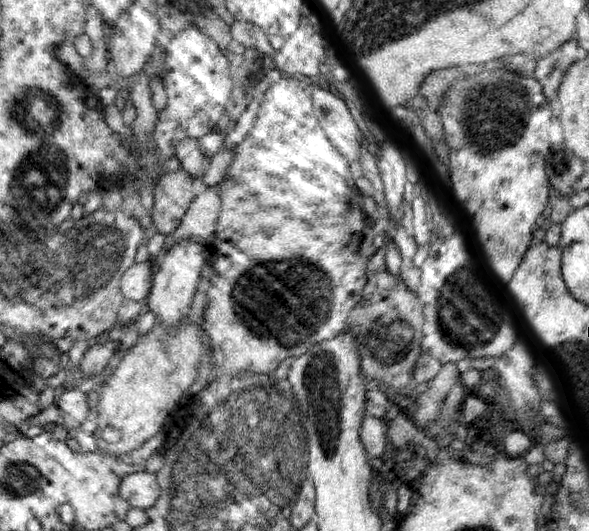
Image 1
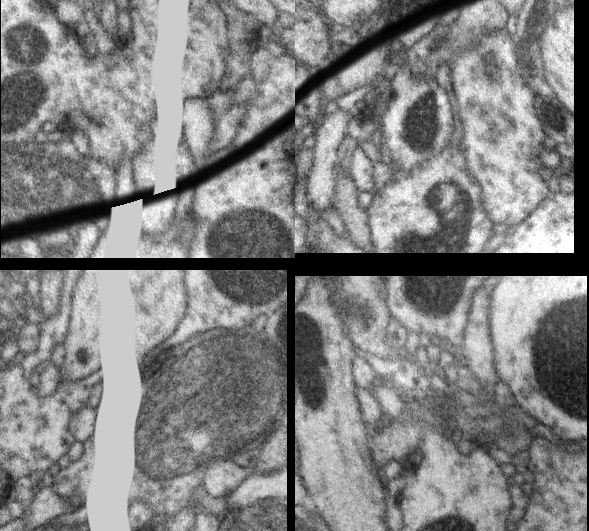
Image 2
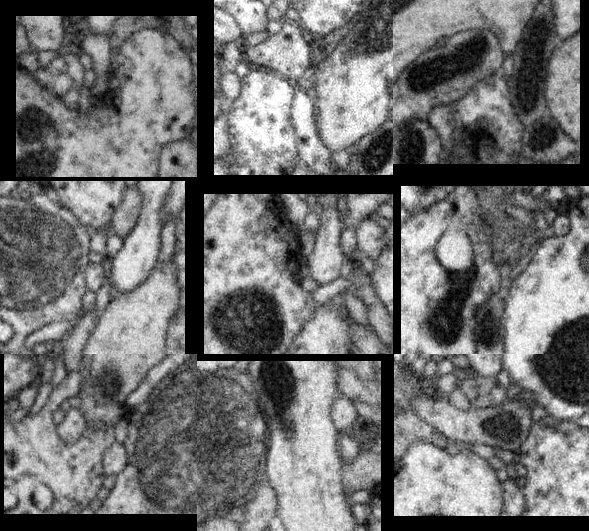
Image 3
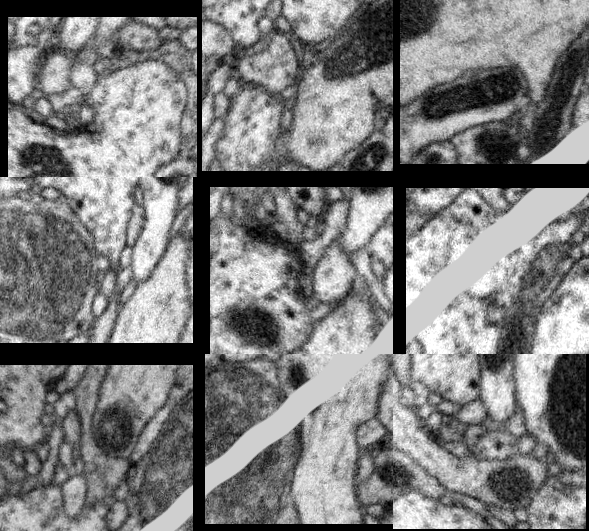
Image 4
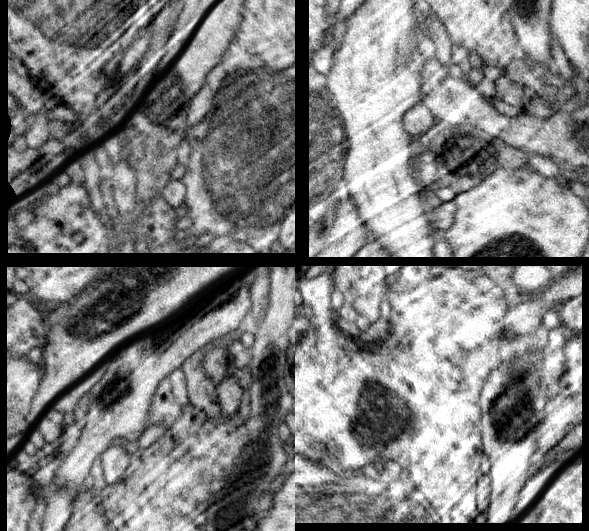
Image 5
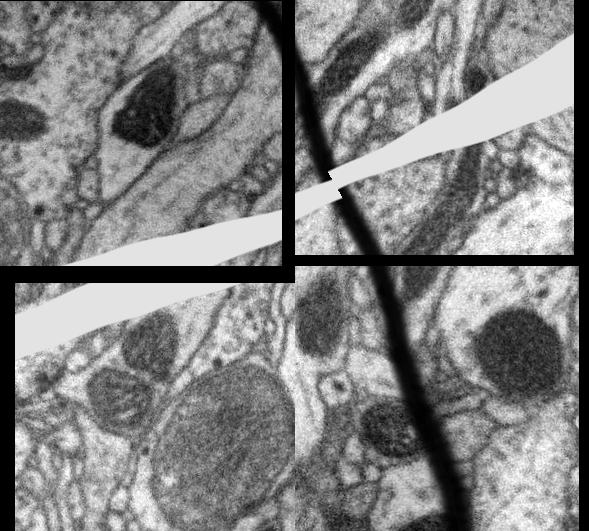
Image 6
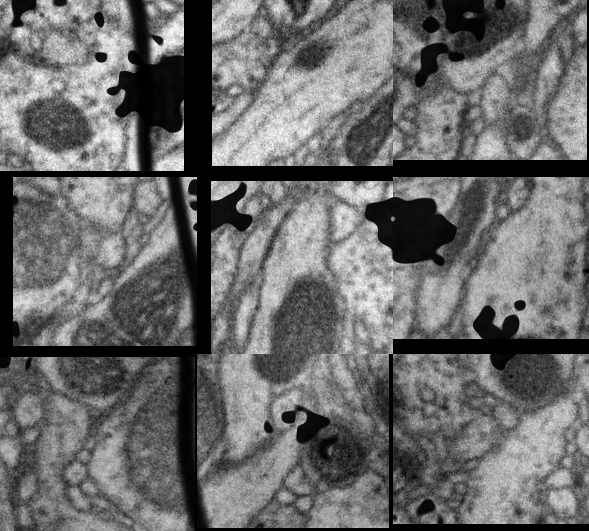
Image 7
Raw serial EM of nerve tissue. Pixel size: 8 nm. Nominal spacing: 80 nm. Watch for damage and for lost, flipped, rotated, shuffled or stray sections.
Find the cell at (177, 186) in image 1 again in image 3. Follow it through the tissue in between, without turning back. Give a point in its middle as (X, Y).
(125, 220)

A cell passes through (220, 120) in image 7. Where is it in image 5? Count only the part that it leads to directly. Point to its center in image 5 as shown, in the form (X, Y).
(560, 413)

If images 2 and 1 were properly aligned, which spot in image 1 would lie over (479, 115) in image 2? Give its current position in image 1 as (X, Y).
(481, 173)

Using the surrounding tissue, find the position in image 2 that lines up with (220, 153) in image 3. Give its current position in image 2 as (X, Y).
(242, 137)

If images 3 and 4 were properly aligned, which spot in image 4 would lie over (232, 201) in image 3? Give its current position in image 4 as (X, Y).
(227, 218)

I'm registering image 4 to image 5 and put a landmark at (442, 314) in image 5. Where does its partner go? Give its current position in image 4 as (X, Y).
(132, 107)

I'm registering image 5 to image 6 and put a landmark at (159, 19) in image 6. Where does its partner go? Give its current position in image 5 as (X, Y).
(526, 297)

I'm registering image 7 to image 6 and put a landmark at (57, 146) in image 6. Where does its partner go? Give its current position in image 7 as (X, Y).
(89, 155)

